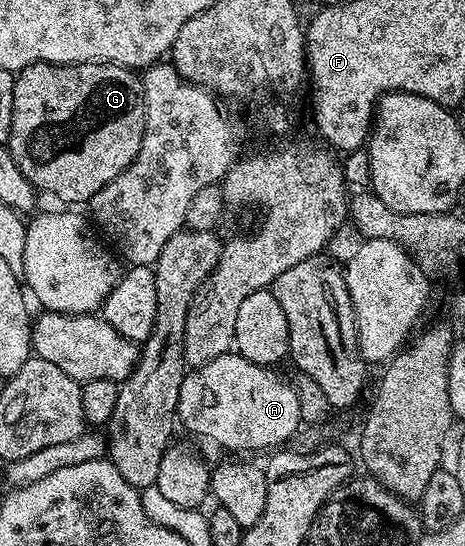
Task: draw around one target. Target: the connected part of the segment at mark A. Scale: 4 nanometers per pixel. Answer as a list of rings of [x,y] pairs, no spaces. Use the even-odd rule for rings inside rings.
[[[227,353],[205,363],[203,367],[195,367],[184,377],[180,385],[177,418],[190,431],[227,447],[227,452],[238,453],[241,447],[255,447],[258,451],[269,452],[281,448],[303,426],[300,397],[296,393],[293,382],[289,378],[281,379],[277,370],[261,367],[248,361],[243,355]]]

